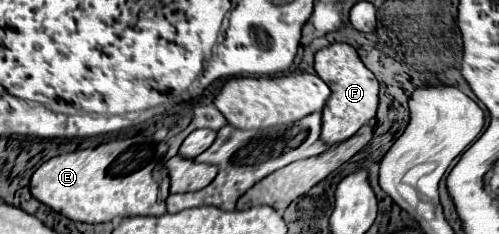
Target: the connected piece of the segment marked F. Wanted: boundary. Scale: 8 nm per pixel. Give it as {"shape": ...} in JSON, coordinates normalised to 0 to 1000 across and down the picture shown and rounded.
{"shape":[[[667,184],[631,226],[631,312],[659,363],[663,415],[645,470],[643,594],[655,620],[683,611],[711,577],[719,543],[752,500],[760,440],[760,355],[752,321],[727,278],[715,218],[695,184]]]}

